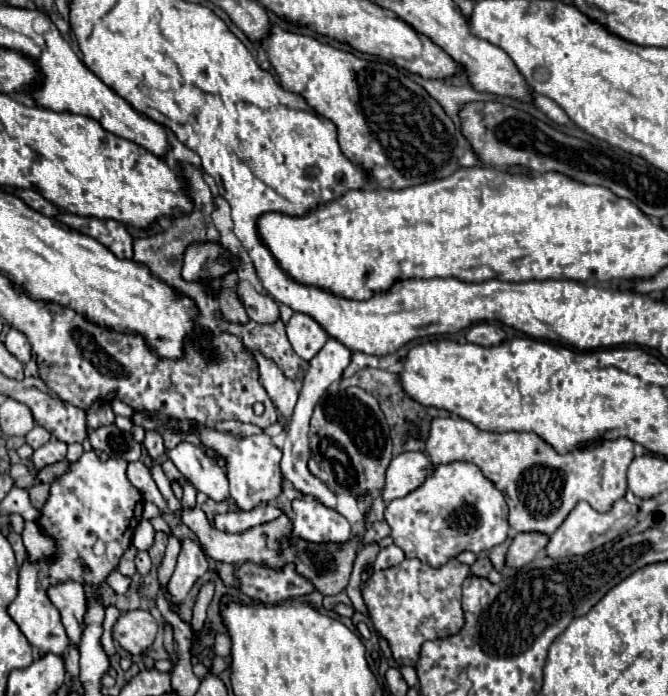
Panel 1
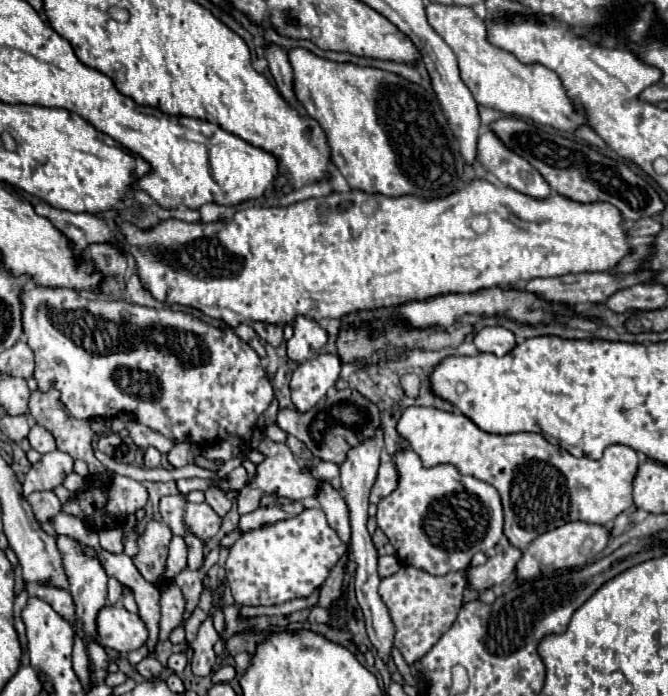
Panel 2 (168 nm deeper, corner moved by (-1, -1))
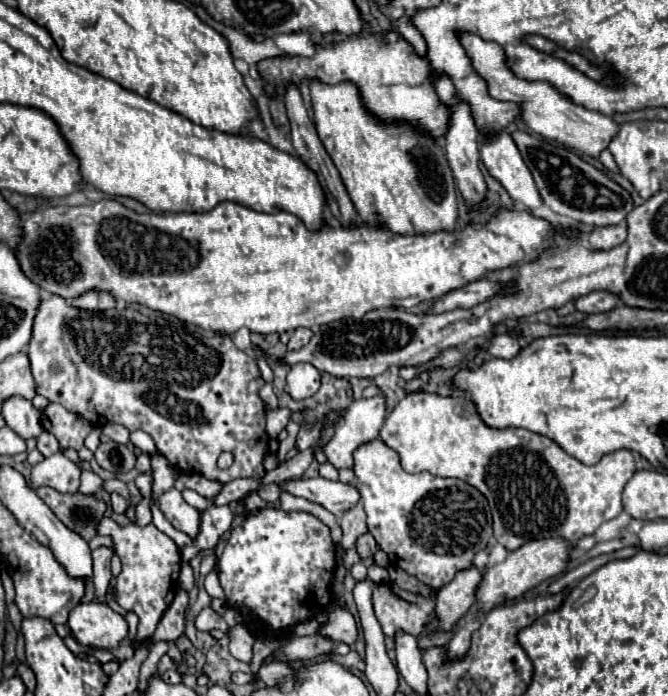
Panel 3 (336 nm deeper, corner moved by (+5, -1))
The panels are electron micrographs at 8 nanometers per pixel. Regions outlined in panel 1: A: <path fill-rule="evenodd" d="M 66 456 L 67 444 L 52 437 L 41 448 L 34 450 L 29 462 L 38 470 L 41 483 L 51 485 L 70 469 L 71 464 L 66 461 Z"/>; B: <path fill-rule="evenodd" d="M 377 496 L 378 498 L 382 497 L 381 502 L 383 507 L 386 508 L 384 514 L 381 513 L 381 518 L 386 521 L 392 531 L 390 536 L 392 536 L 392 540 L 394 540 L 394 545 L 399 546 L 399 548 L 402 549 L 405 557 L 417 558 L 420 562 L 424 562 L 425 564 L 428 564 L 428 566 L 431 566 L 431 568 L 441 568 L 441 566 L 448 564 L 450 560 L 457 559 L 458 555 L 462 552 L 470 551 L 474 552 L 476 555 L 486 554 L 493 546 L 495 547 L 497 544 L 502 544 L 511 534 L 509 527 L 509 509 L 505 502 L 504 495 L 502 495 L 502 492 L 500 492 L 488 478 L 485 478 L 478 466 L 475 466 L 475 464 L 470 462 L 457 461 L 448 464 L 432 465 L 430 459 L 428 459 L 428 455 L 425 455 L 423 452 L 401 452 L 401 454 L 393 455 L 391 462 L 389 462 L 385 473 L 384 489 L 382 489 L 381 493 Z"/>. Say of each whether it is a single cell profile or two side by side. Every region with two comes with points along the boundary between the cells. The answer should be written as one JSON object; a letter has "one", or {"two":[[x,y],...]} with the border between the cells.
{"A":{"two":[[65,459],[47,465],[38,471]]},"B":{"two":[[433,465],[424,479],[414,489],[402,497],[396,497],[383,504]]}}

